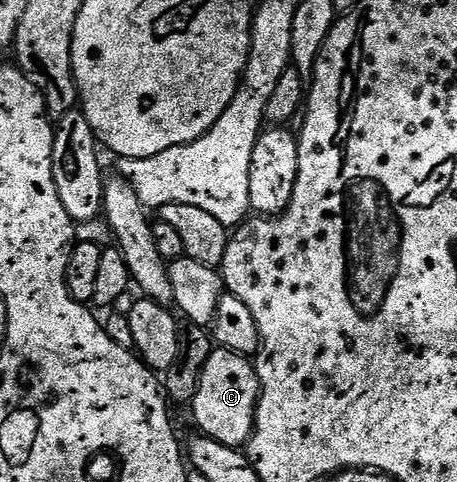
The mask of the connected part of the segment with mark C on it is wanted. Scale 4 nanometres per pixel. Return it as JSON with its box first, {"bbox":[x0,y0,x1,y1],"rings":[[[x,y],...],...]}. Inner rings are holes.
{"bbox":[192,348,258,447],"rings":[[[215,348],[204,364],[200,388],[192,403],[194,422],[207,438],[225,446],[245,447],[254,431],[254,413],[258,407],[258,372],[255,363],[245,354]]]}

